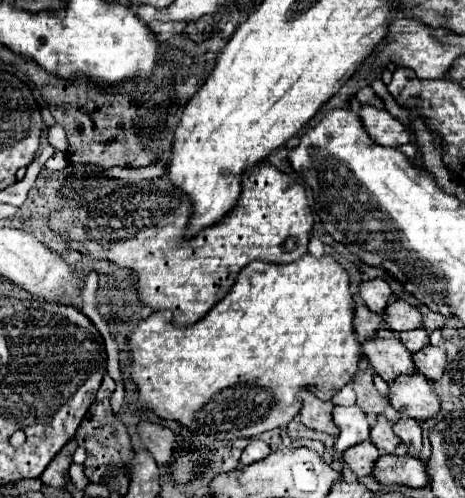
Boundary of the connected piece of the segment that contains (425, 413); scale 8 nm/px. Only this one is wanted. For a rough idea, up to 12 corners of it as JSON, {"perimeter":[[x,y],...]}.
{"perimeter":[[421,374],[389,384],[391,406],[413,418],[437,414],[439,398]]}

